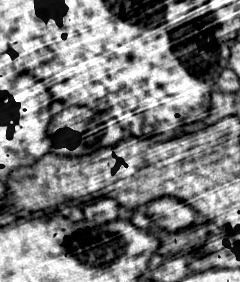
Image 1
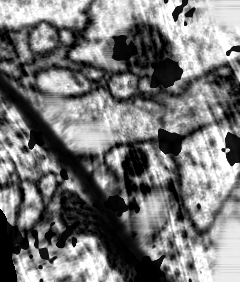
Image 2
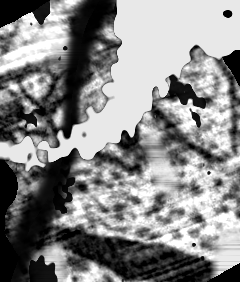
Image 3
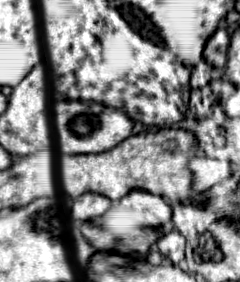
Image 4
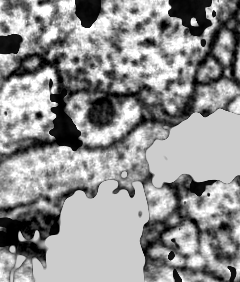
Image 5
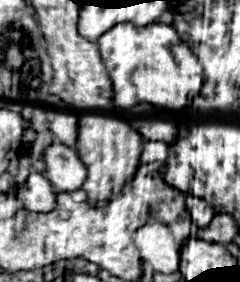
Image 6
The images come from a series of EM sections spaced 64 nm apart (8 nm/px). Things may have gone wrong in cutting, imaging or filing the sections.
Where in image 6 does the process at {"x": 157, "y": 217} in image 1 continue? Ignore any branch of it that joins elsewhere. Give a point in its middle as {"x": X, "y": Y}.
{"x": 62, "y": 171}

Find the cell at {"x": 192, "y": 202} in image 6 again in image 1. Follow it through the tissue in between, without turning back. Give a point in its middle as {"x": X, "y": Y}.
{"x": 229, "y": 83}

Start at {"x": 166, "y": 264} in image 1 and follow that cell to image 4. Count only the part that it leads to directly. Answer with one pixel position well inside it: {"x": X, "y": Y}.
{"x": 173, "y": 247}

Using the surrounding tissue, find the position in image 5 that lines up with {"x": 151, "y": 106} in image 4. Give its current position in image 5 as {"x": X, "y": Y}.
{"x": 153, "y": 98}

